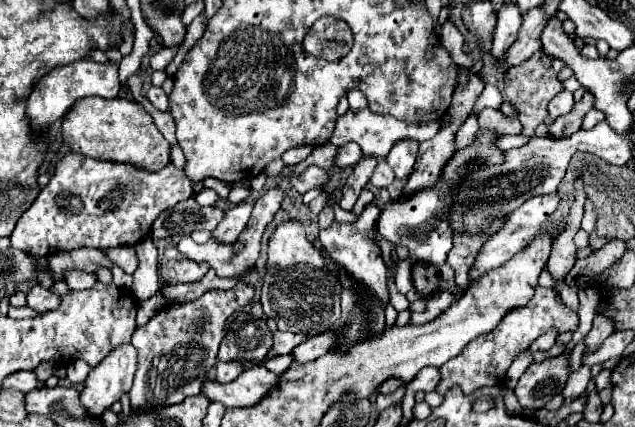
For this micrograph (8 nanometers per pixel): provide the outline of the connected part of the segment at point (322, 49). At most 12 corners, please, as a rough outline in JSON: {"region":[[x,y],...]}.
{"region":[[334,16],[314,22],[304,50],[340,60],[352,48],[352,30]]}

